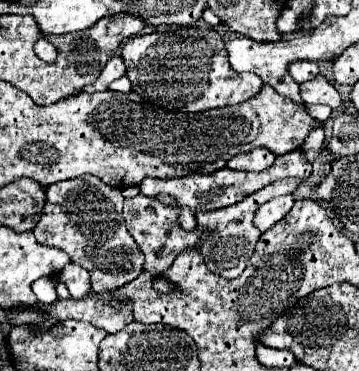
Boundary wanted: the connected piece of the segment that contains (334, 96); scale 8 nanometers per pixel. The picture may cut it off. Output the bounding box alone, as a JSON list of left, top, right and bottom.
[301,74,343,110]

